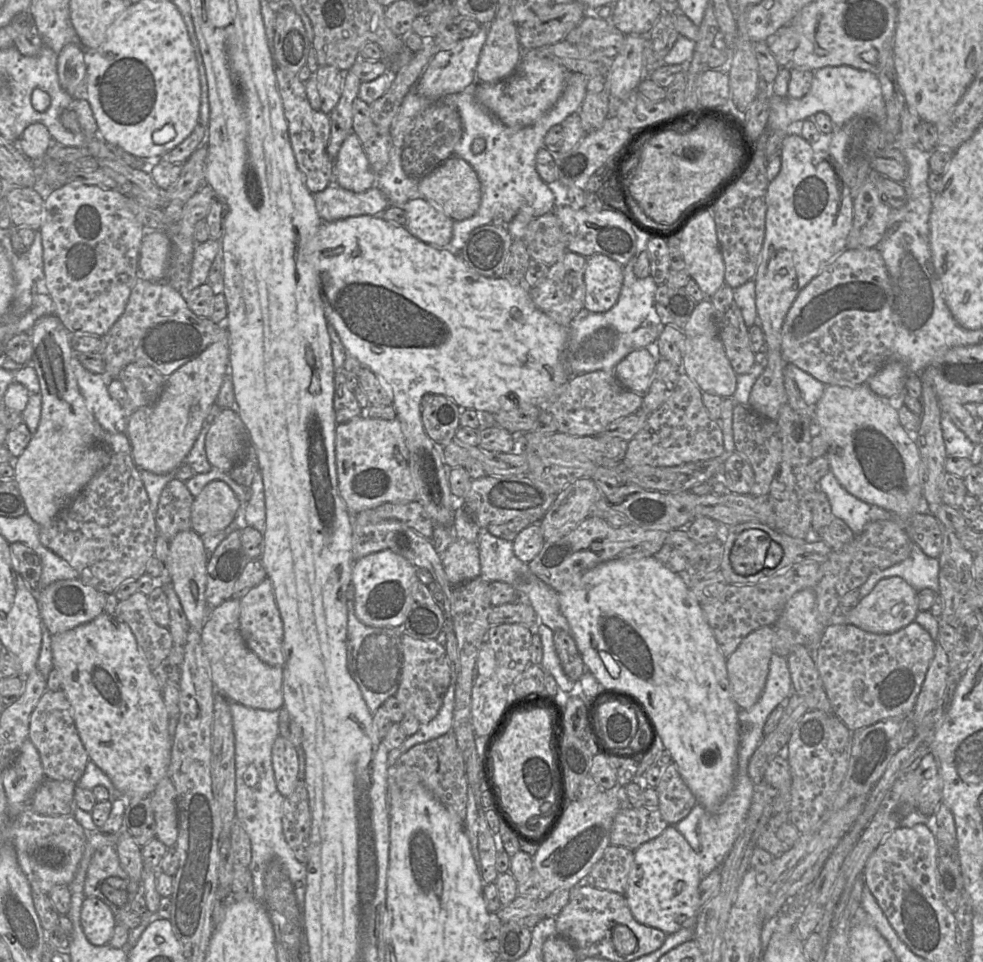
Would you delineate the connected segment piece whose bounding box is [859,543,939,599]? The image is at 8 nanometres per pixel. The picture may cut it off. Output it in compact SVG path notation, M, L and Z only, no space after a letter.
M914 543L907 559L884 570L870 574L866 582L859 588L860 599L867 596L885 578L899 576L909 583L916 591L929 588L939 591L939 560L931 558Z

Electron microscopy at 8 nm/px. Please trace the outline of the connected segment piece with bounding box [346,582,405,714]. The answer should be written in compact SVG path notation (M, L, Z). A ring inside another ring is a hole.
M352 582L349 584L346 590L346 599L347 599L347 614L348 614L347 669L351 678L358 685L363 700L366 703L369 711L373 714L381 705L383 705L386 699L395 695L398 689L404 663L404 650L402 645L401 633L405 631L403 625L398 628L374 627L366 625L365 623L360 621L356 615L354 601L355 587L352 584Z

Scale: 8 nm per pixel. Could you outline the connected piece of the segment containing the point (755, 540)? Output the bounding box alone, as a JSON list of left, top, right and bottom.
[731,529,770,576]

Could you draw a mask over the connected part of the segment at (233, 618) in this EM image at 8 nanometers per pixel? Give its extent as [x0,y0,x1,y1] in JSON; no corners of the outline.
[201,597,284,710]

